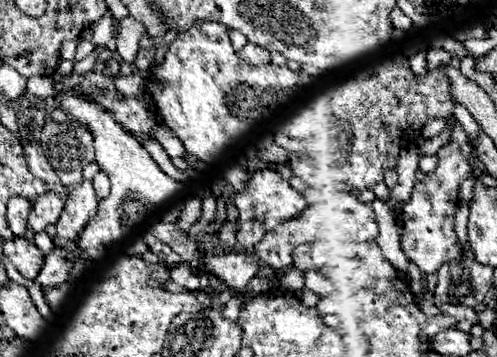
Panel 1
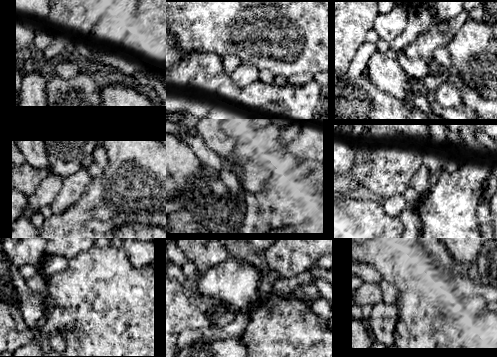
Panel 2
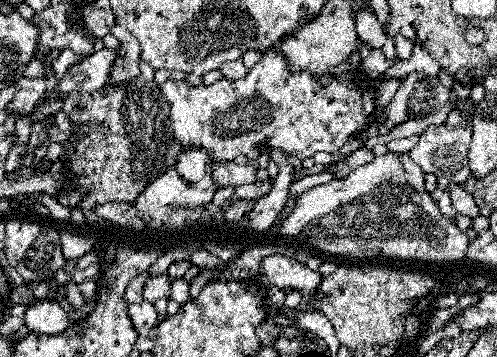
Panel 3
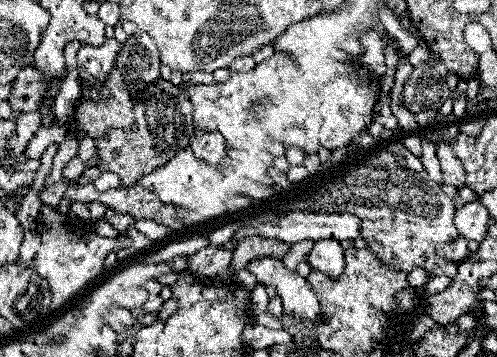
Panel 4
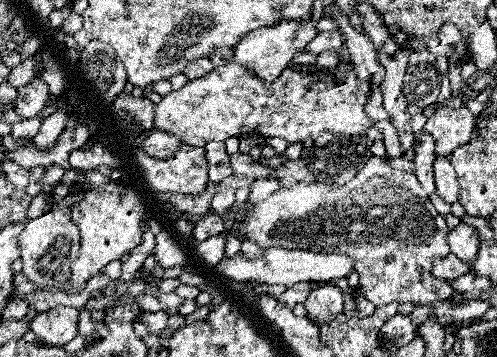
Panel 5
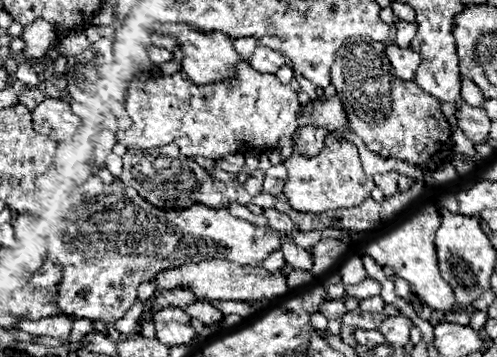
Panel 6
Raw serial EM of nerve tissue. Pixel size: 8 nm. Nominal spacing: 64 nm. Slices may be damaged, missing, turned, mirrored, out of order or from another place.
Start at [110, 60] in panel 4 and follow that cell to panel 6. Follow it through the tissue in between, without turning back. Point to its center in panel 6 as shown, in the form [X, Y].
[404, 60]

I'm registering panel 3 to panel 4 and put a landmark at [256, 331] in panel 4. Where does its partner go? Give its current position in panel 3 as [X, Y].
[274, 327]

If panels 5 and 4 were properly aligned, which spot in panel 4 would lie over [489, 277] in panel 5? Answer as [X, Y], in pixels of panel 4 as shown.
[491, 255]

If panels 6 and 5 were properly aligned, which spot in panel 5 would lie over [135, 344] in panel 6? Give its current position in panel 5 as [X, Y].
[358, 331]

